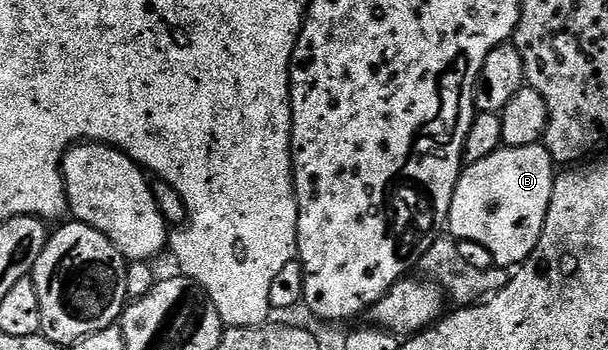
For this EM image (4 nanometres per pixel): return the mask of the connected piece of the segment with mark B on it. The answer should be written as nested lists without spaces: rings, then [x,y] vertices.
[[[545,144],[498,149],[488,159],[480,159],[480,163],[465,166],[459,172],[458,182],[450,195],[450,216],[448,229],[459,242],[471,241],[479,245],[493,264],[498,267],[517,267],[528,260],[540,235],[544,231],[544,219],[552,199],[552,187],[556,176],[556,162],[550,158]]]

